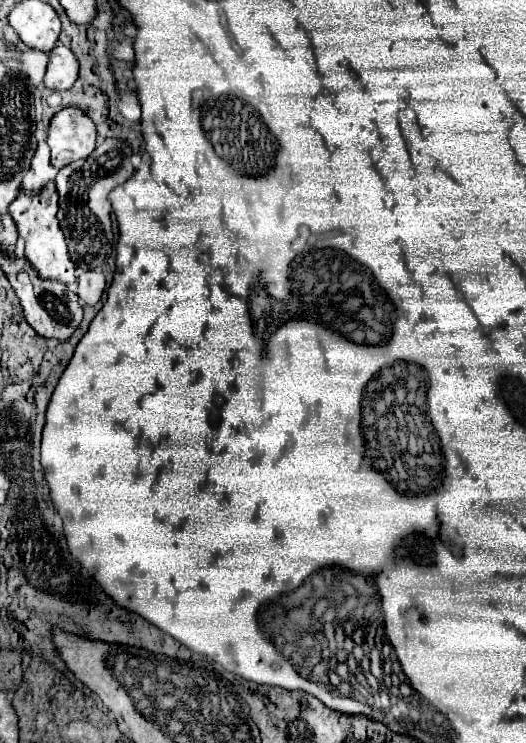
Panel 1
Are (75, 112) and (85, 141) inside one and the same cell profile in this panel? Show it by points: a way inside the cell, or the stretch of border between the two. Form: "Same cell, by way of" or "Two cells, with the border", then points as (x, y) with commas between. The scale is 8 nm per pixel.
Same cell, by way of (81, 127)

